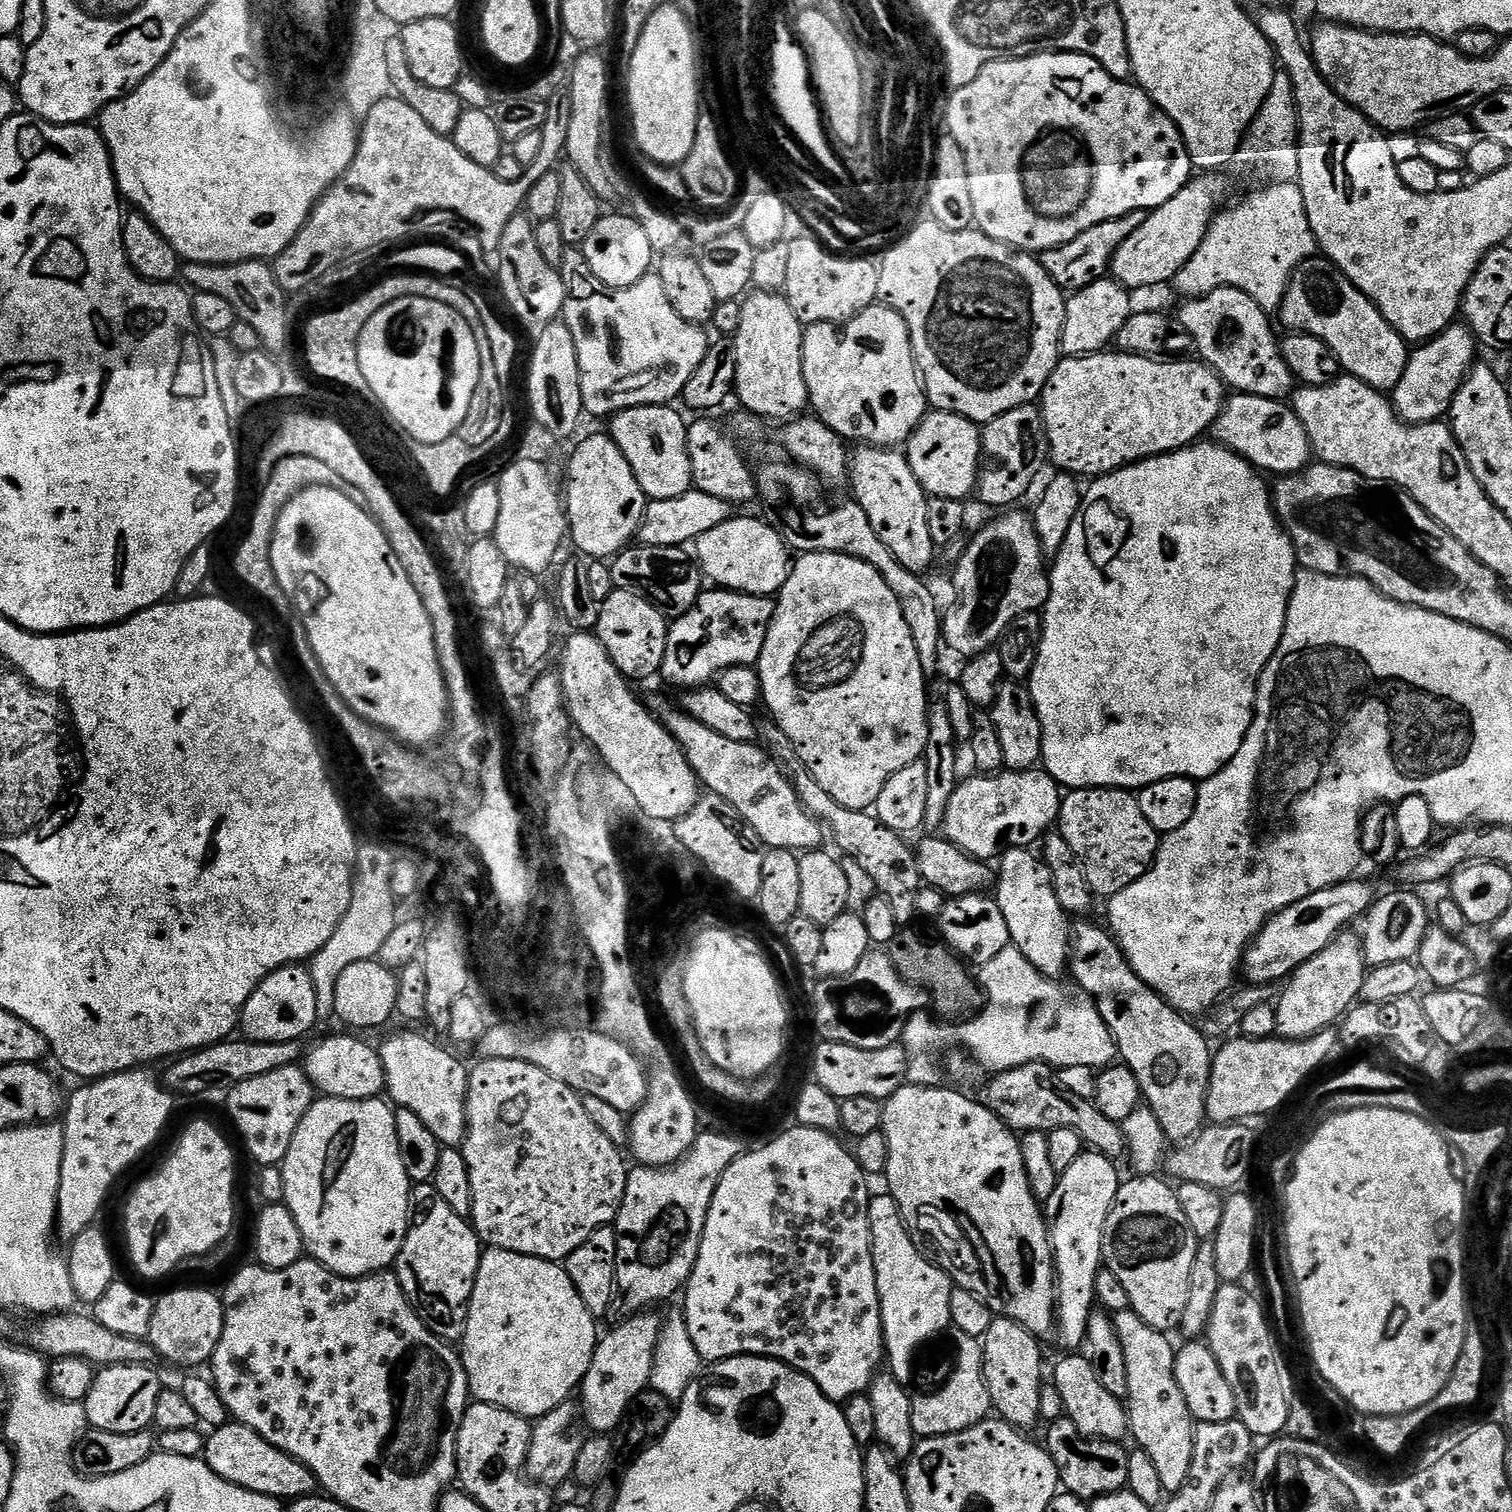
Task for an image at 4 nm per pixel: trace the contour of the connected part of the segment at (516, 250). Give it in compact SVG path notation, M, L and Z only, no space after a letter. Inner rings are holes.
M518 214L510 218L510 222L506 222L506 230L502 230L498 249L500 288L504 291L505 302L512 307L513 314L522 323L543 326L553 323L563 313L568 295L559 267L542 258L538 242L534 238L535 229L534 221L527 214Z

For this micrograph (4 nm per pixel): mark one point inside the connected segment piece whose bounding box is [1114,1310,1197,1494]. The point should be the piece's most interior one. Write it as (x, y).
(1158, 1418)

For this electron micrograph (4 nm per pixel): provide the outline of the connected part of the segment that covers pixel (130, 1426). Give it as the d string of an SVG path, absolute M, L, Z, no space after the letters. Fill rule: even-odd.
M110 1364L96 1372L90 1386L90 1394L82 1401L83 1419L89 1420L97 1432L110 1434L134 1434L145 1431L152 1424L154 1406L158 1406L158 1394L162 1391L160 1376L155 1367L146 1364Z

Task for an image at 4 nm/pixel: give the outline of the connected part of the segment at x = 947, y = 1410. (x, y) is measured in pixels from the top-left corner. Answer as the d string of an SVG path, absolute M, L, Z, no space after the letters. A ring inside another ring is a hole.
M960 1332L960 1348L964 1348L964 1352L960 1355L960 1372L956 1372L956 1380L952 1380L952 1384L948 1384L948 1389L940 1392L940 1396L932 1396L932 1400L912 1402L912 1429L916 1432L917 1437L949 1436L955 1432L961 1432L989 1419L990 1413L993 1411L992 1399L984 1381L984 1349L981 1341L975 1336Z

